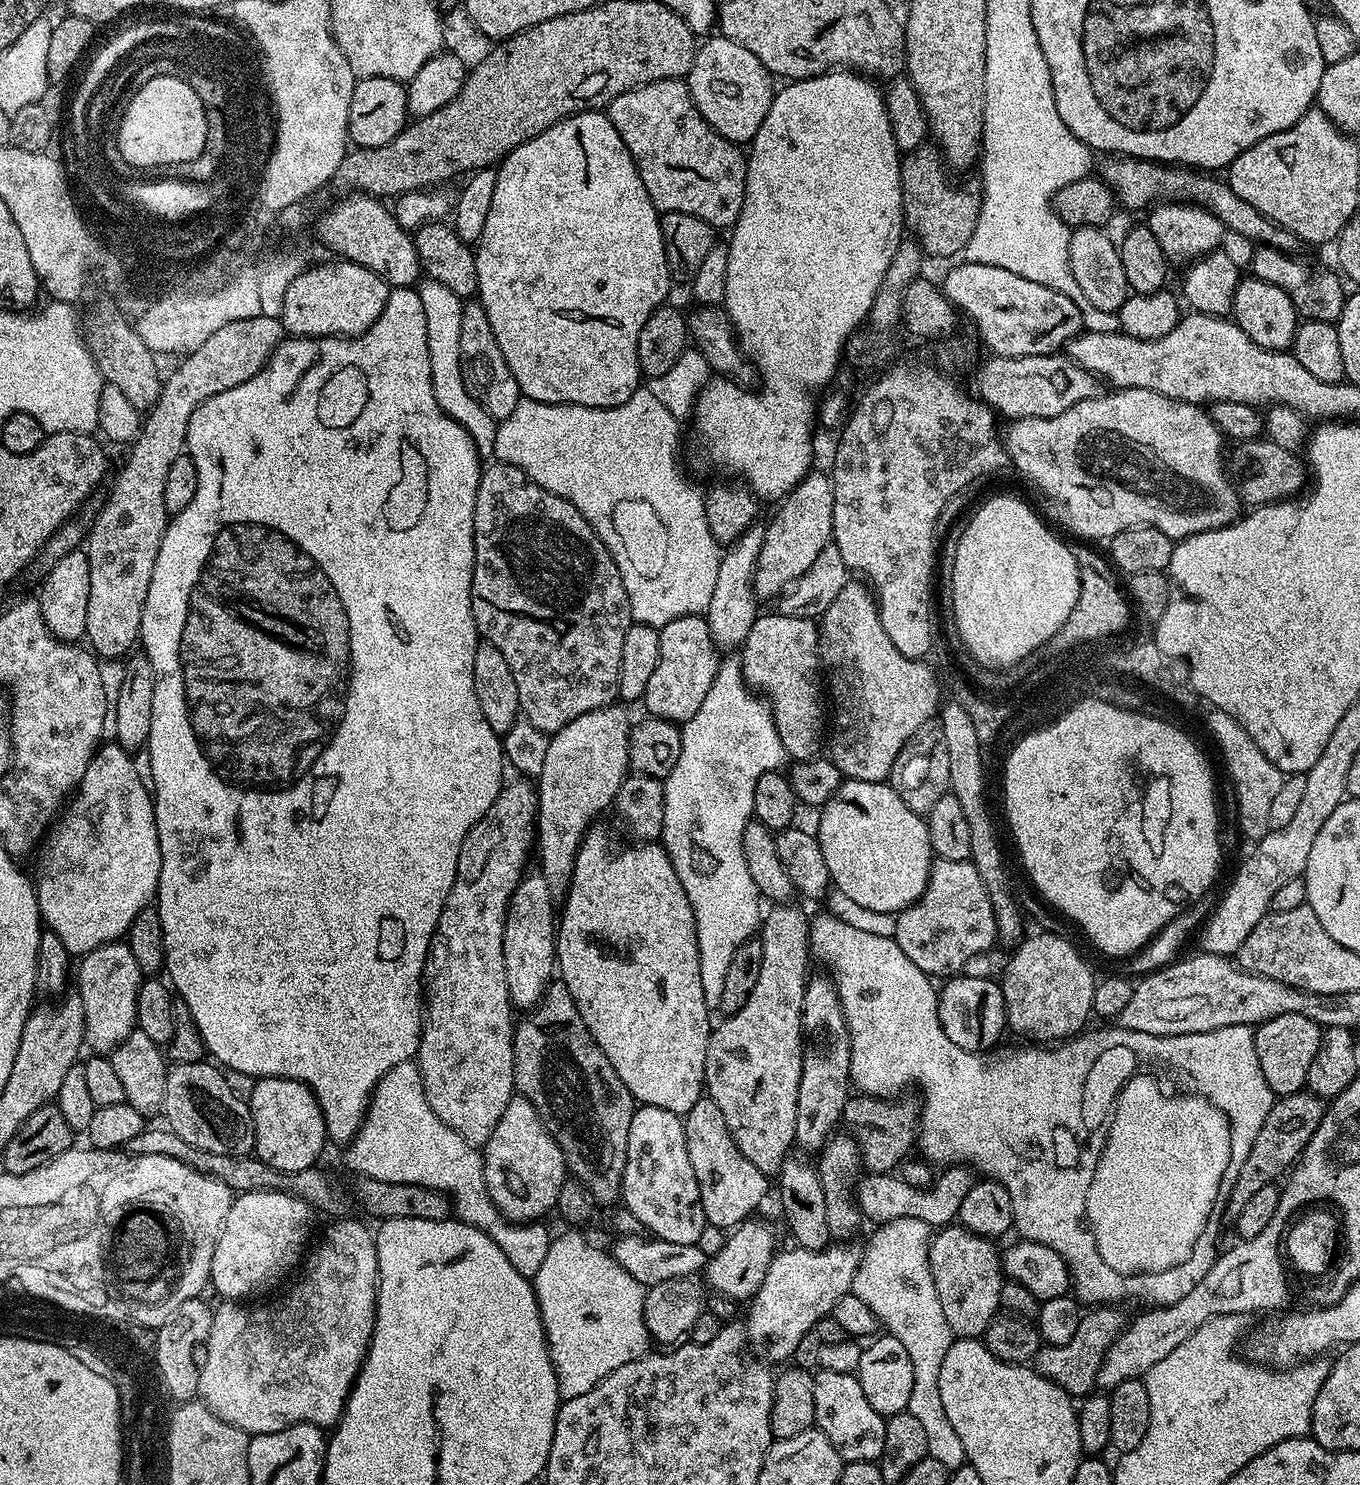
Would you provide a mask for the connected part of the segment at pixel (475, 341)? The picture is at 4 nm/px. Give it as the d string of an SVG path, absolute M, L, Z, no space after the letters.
M478 302L464 305L461 349L460 369L466 390L497 422L504 420L518 406L522 393L518 382L514 382L514 374L510 374L510 366L506 366L506 358L502 358L494 330L490 330L490 318L486 318L486 310Z

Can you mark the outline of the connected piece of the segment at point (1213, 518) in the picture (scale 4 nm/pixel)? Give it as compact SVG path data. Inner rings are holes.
M1121 388L1108 390L1101 395L1078 402L1078 406L1070 406L1070 410L1062 410L1062 414L1058 414L1054 418L1022 418L1011 421L1007 426L1009 428L1005 432L1003 429L1002 432L1002 443L1005 452L1008 453L1011 467L1016 467L1026 479L1033 480L1050 499L1057 500L1064 507L1064 512L1068 515L1073 530L1088 540L1107 542L1127 528L1150 526L1154 530L1162 530L1162 534L1166 534L1174 542L1179 542L1199 532L1225 528L1226 525L1233 524L1235 520L1240 519L1242 515L1240 493L1226 471L1225 437L1221 436L1211 415L1201 405L1166 398L1154 390Z

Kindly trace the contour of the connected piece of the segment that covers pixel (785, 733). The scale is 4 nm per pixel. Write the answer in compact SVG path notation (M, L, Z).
M772 610L769 616L757 615L738 655L740 655L741 672L739 675L744 683L757 693L768 692L766 700L772 709L774 726L778 730L778 738L782 738L785 753L796 762L813 759L819 753L816 751L819 750L820 743L823 740L825 743L826 740L826 692L822 687L820 630L817 621L807 616L782 614L778 610Z

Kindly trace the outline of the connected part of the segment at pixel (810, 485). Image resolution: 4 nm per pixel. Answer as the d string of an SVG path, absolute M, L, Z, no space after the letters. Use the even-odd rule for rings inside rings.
M809 471L808 475L802 478L802 482L798 482L792 491L779 501L780 509L773 514L772 521L767 521L762 540L762 554L758 554L756 573L752 579L752 590L761 601L768 600L771 596L779 597L781 593L791 588L797 578L806 574L806 570L810 570L810 566L814 566L818 554L822 554L822 550L831 541L834 486L832 477L827 471L816 471Z

